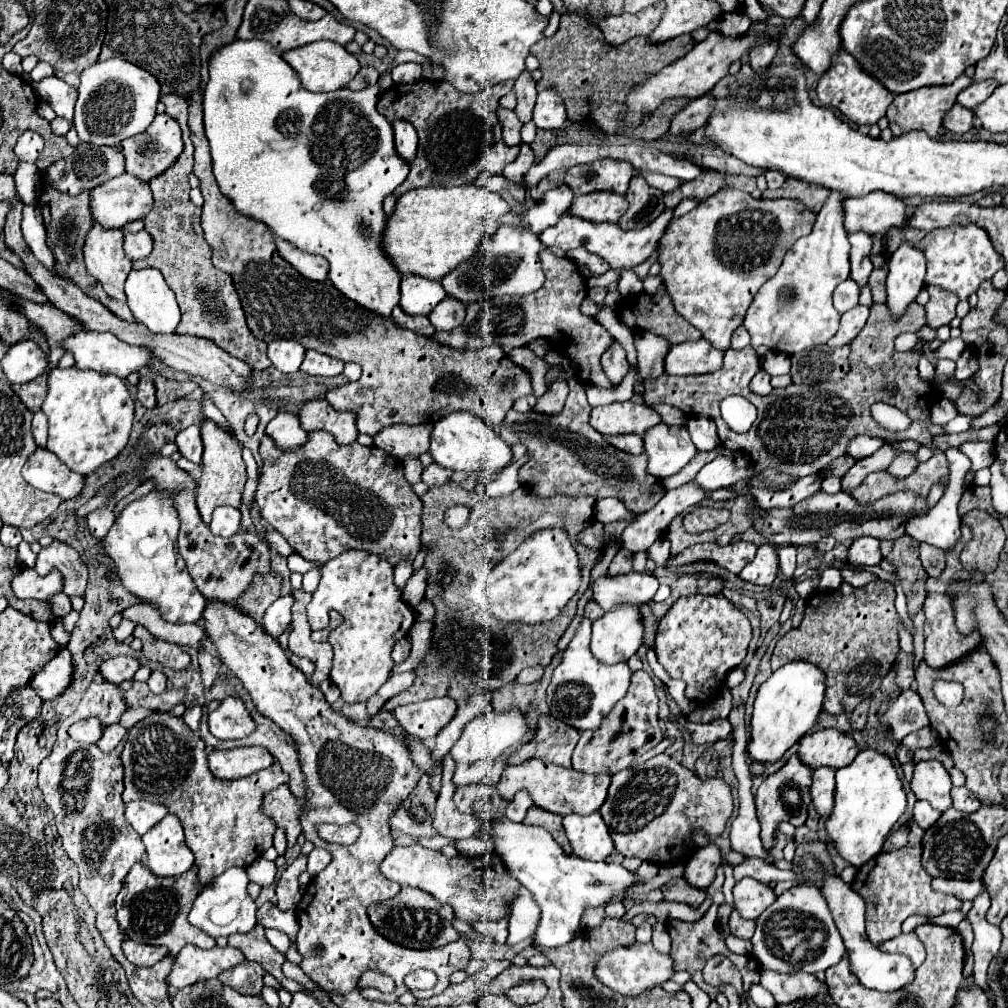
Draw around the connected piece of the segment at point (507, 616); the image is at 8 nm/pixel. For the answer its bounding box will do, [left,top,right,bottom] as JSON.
[487,530,581,622]

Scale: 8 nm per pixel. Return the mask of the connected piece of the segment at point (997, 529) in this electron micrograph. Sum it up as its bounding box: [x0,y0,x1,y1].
[961,510,1005,574]

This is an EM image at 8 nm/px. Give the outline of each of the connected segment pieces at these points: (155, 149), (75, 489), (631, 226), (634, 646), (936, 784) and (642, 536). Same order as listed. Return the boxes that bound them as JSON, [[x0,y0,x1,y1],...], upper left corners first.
[[117,114,183,182],[23,448,85,500],[617,178,665,230],[591,604,643,664],[911,760,951,810],[617,482,737,552]]

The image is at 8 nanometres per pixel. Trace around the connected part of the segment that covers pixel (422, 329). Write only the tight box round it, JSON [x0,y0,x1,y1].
[391,306,435,336]

